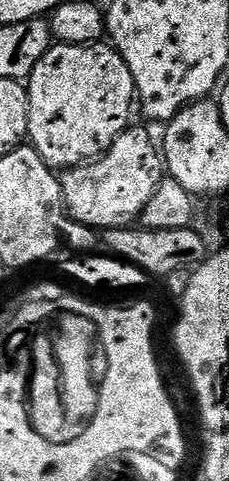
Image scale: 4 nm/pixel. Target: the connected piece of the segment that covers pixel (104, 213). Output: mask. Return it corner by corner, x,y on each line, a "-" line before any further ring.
129,127
124,133
117,135
117,139
109,147
109,151
97,160
89,161
86,165
75,165
59,177
63,203
67,206
67,212
74,221
80,221
90,229
102,231
131,227
142,218
145,203
149,203
149,199
153,199
153,191
157,191
157,187
163,181
165,166
156,138
154,141
147,129
135,128

